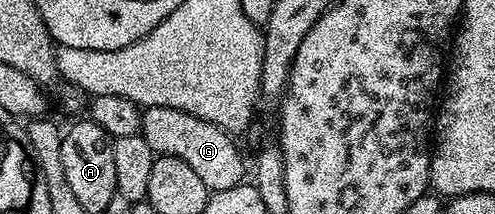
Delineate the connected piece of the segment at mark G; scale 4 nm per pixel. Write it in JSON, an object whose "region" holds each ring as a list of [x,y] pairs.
{"region":[[[147,106],[141,115],[139,132],[147,140],[147,144],[151,144],[154,155],[166,154],[184,160],[211,192],[235,188],[246,181],[247,162],[241,159],[241,154],[233,143],[236,142],[234,135],[207,120],[199,120],[199,116],[191,116],[179,108]]]}

